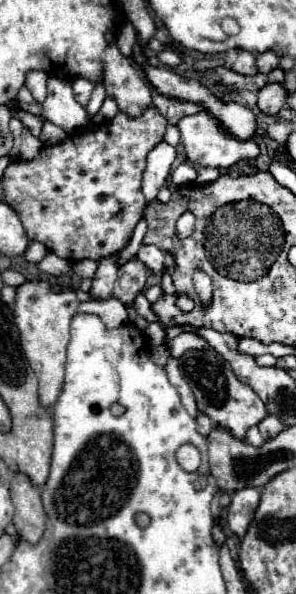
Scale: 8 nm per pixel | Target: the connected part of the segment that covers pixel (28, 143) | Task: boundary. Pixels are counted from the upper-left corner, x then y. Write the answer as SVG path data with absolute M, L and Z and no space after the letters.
M26 127L22 131L22 145L20 145L20 159L30 161L38 155L38 151L42 149L42 143L38 137L34 137Z

